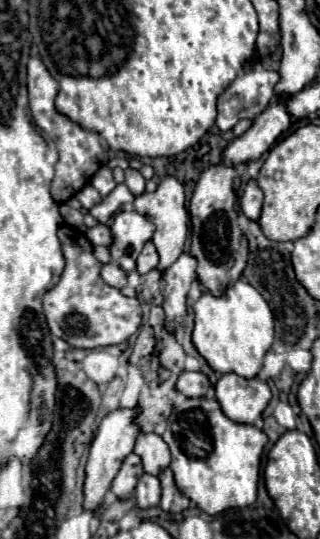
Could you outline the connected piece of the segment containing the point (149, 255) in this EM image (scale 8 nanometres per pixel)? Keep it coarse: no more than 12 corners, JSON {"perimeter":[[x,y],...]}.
{"perimeter":[[147,242],[137,258],[139,274],[157,266],[157,250]]}

